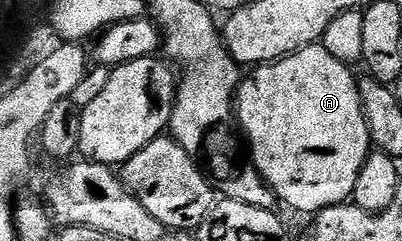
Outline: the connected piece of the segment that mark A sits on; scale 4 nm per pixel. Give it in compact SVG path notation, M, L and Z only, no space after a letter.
M312 45L303 47L300 51L294 51L291 55L286 55L284 59L280 59L277 63L256 66L252 71L255 72L248 79L246 76L239 85L237 92L237 123L245 136L251 162L255 164L255 168L259 170L261 177L267 183L267 186L271 188L272 193L275 194L276 200L282 206L284 203L285 206L292 207L295 211L311 211L310 213L318 213L327 207L348 202L355 194L357 177L365 165L367 156L373 150L369 125L365 121L363 102L359 96L359 84L356 76L353 77L347 72L350 71L348 64L337 61L337 57L333 57L321 45Z

